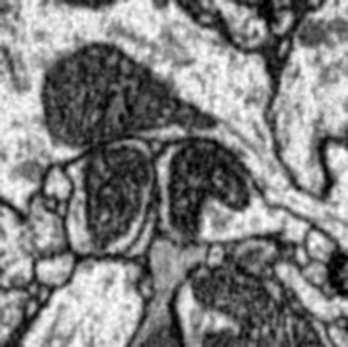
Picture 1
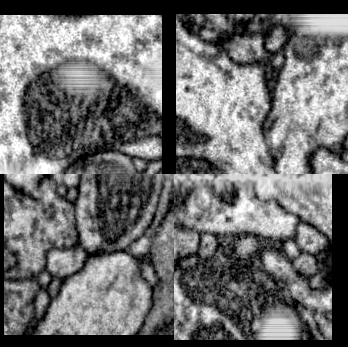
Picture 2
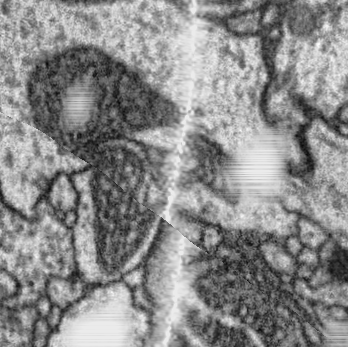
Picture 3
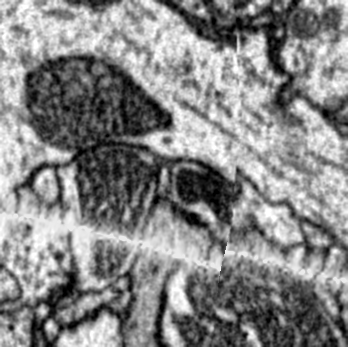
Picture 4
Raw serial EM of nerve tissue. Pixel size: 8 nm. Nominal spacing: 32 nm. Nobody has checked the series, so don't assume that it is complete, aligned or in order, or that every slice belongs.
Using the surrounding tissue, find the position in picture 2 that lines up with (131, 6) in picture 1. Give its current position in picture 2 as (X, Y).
(112, 20)

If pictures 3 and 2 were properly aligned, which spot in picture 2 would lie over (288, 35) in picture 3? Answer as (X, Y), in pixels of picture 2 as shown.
(292, 62)

